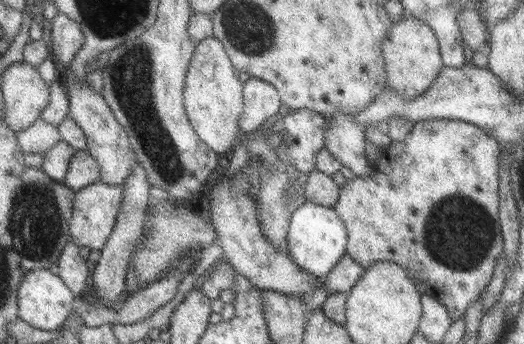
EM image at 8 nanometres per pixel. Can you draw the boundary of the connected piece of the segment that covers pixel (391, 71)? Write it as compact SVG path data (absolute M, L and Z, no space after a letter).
M403 17L386 30L380 52L384 63L384 87L406 100L424 93L443 67L434 33L426 23L412 17Z

